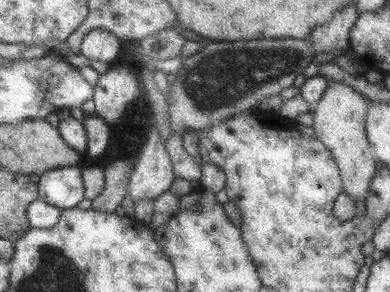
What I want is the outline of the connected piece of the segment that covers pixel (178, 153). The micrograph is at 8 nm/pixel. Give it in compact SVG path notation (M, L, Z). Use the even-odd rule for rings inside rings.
M170 133L165 141L165 151L171 162L174 177L192 181L200 179L201 164L198 164L183 149L183 140L180 136Z

